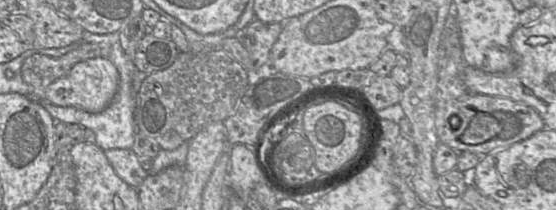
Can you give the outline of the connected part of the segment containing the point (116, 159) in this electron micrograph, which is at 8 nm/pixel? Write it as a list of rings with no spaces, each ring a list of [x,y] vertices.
[[[108,149],[105,155],[115,173],[128,185],[137,189],[149,175],[131,149]]]

